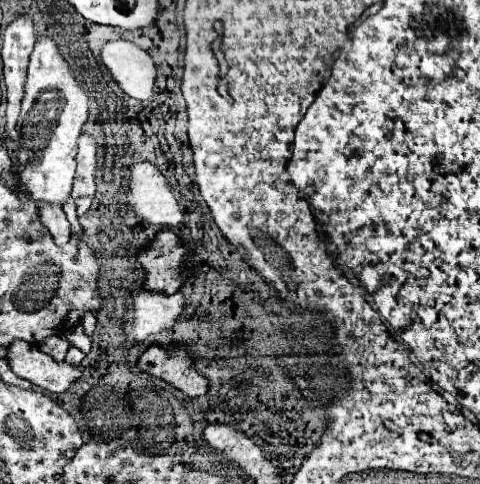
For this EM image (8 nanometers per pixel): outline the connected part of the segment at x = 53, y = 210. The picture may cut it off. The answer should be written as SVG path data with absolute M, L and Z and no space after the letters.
M39 203L39 207L41 207L41 221L51 231L55 243L59 247L67 245L69 235L71 235L71 227L69 227L69 221L67 221L63 209L55 203Z

